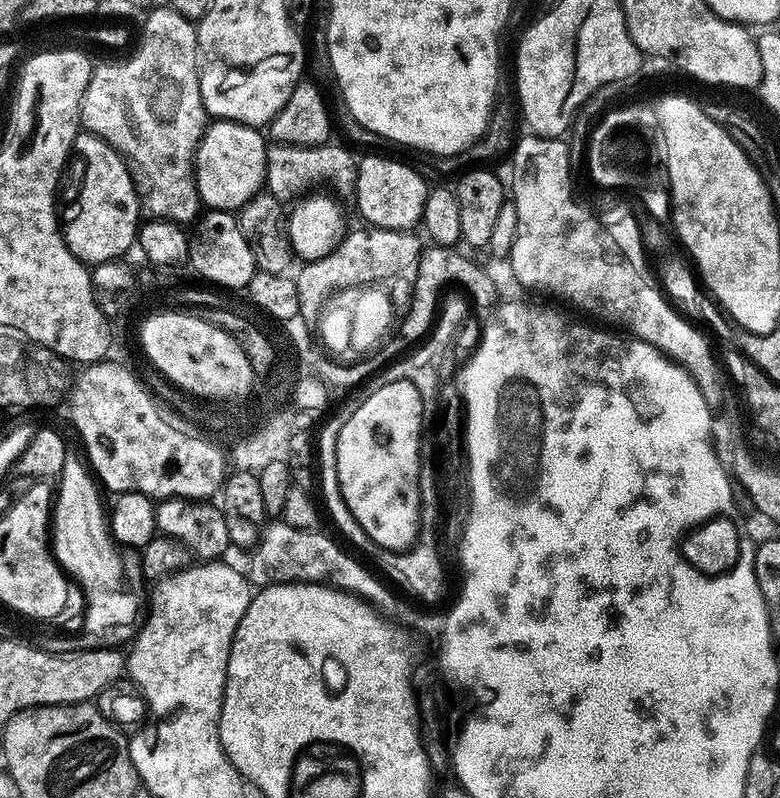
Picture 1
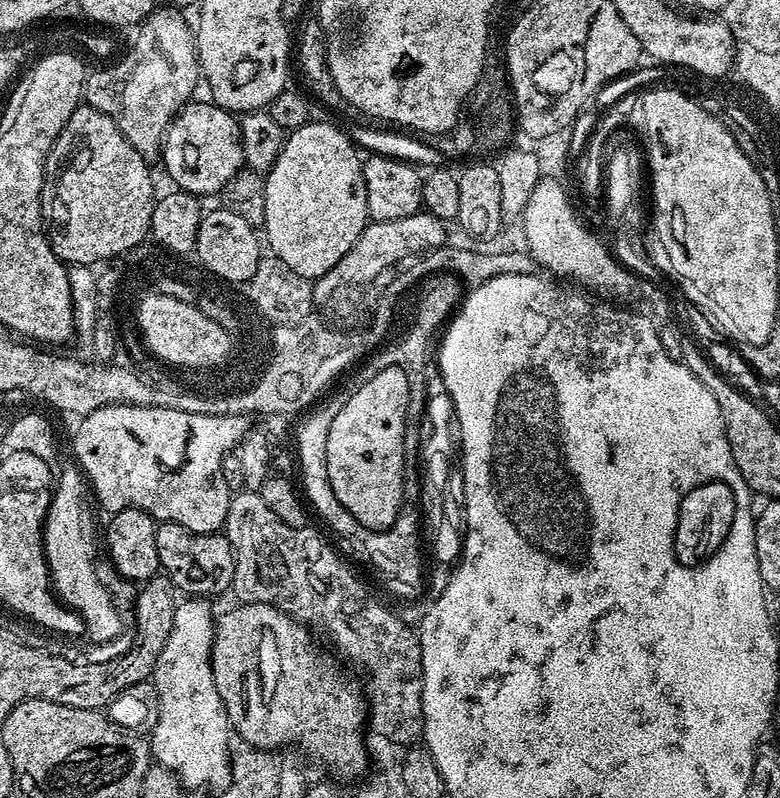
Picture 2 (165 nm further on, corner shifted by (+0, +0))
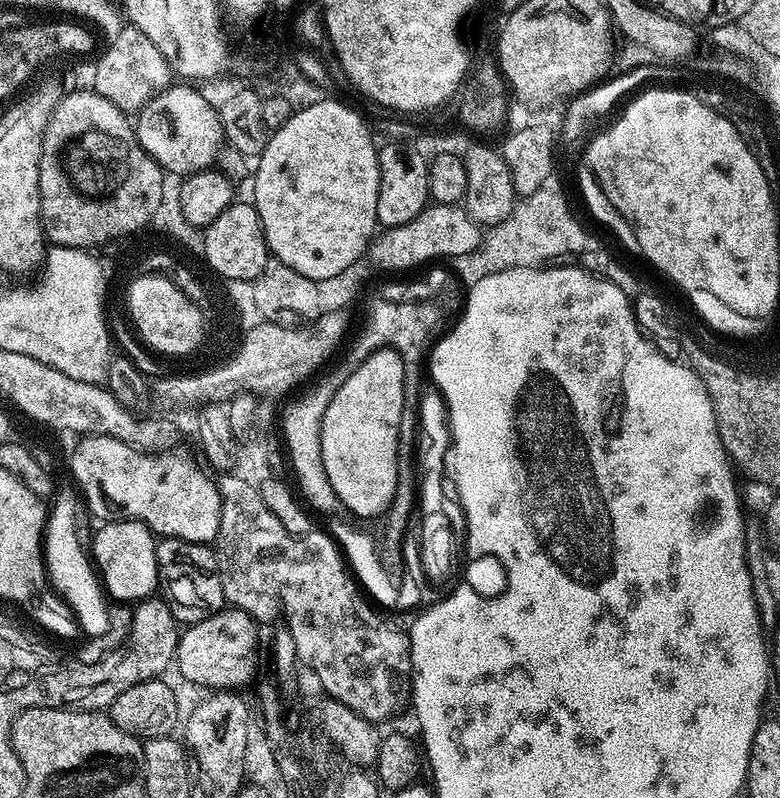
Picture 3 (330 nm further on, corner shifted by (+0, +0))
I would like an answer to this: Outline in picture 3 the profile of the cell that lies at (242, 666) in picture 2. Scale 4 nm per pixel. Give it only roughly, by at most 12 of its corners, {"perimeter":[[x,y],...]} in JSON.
{"perimeter":[[231,606],[180,633],[175,667],[204,690],[256,672],[257,621]]}

